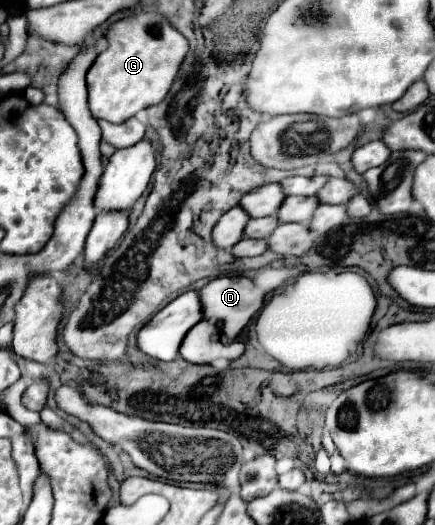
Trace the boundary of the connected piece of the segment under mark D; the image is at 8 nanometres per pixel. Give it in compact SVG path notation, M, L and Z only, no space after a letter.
M219 277L209 281L201 291L201 303L203 303L203 315L207 321L219 321L223 325L223 333L229 339L237 339L247 329L249 321L255 317L255 313L263 307L263 291L253 285L249 277Z

